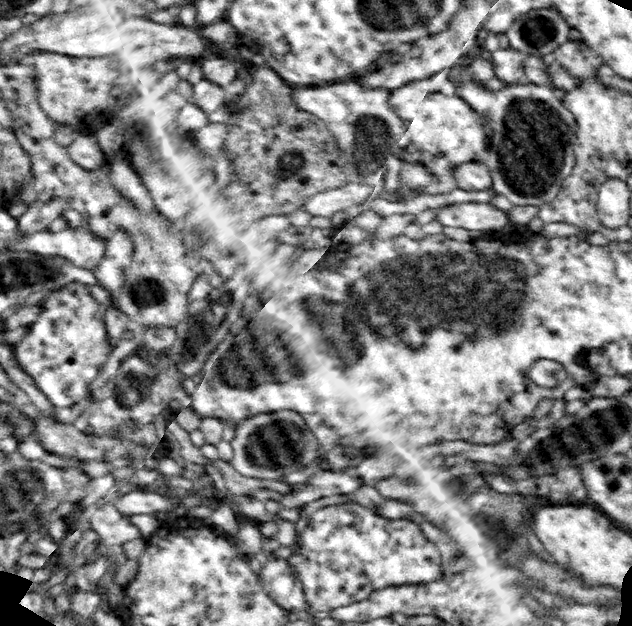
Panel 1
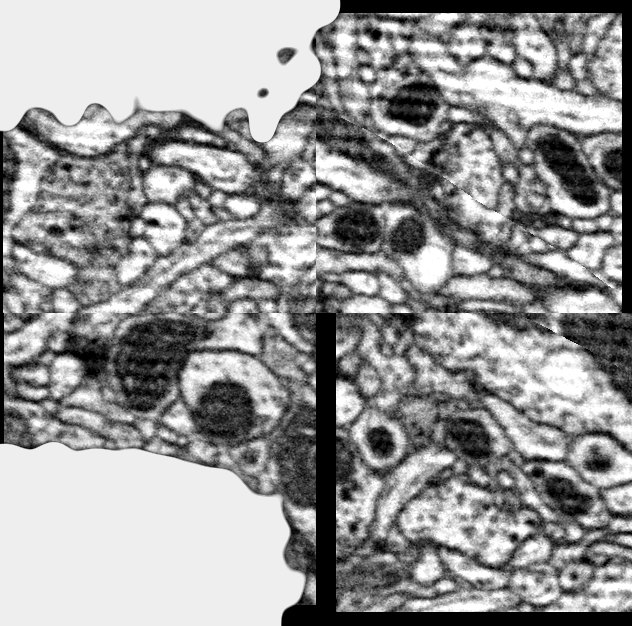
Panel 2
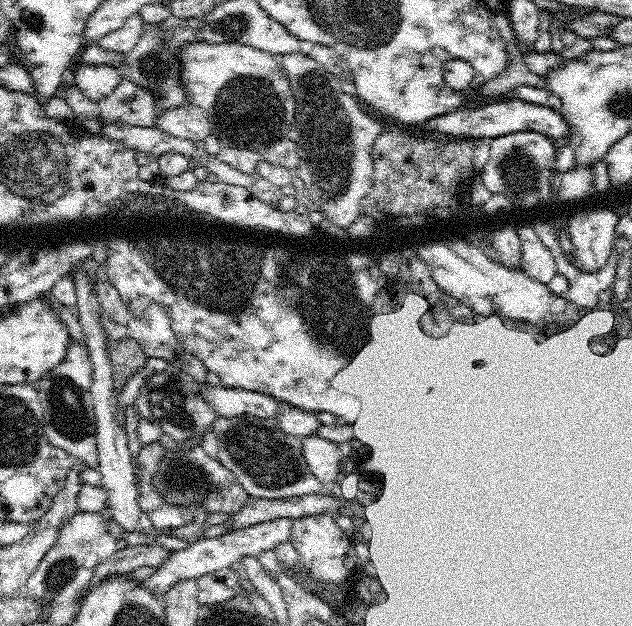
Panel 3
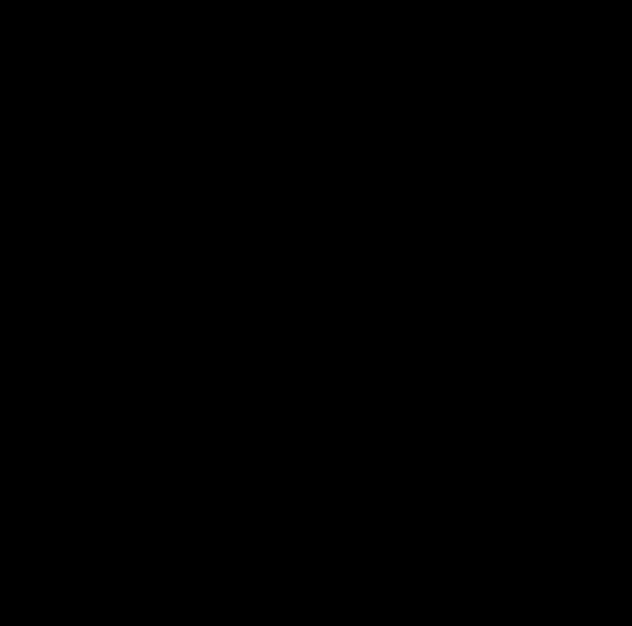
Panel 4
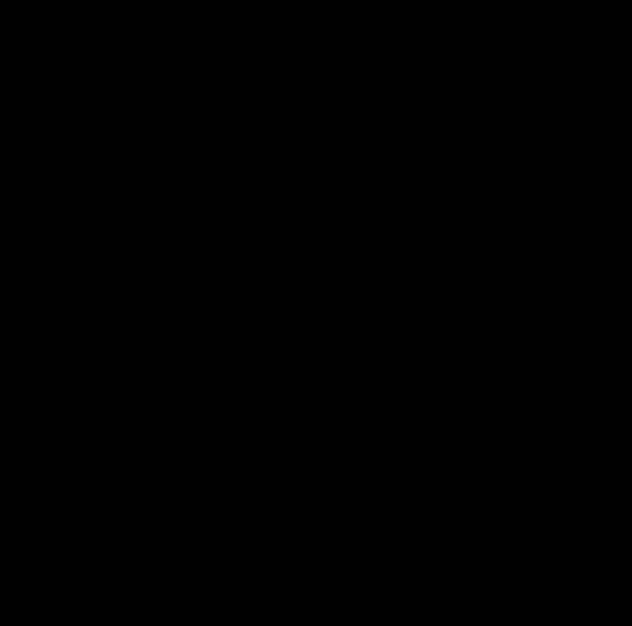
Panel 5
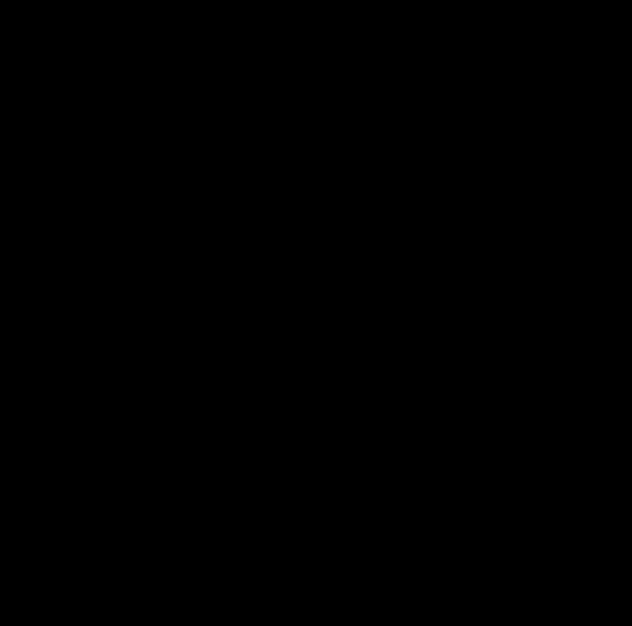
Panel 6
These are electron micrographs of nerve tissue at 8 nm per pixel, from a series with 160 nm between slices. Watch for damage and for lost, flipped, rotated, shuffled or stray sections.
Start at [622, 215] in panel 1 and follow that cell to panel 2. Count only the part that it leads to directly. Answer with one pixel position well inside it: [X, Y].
[66, 373]

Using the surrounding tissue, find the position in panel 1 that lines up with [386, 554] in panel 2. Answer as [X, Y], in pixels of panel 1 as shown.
[439, 616]

